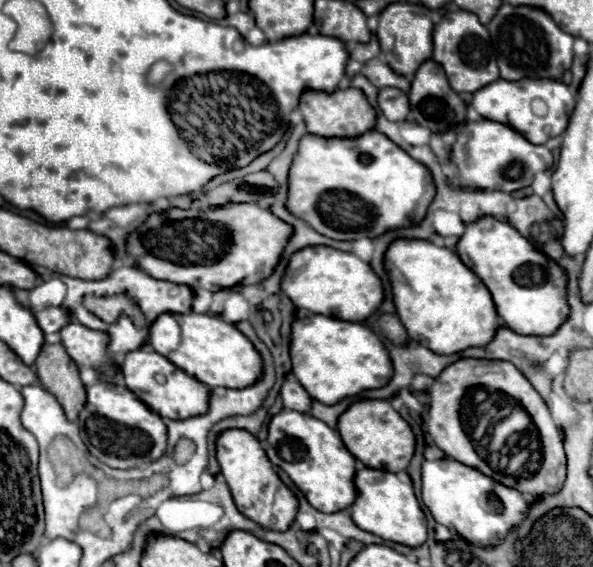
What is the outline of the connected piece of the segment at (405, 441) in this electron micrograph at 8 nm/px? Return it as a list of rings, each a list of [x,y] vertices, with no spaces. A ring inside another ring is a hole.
[[[362,399],[352,403],[338,419],[338,433],[348,451],[366,467],[384,471],[404,471],[414,455],[414,433],[410,425],[384,399]]]

